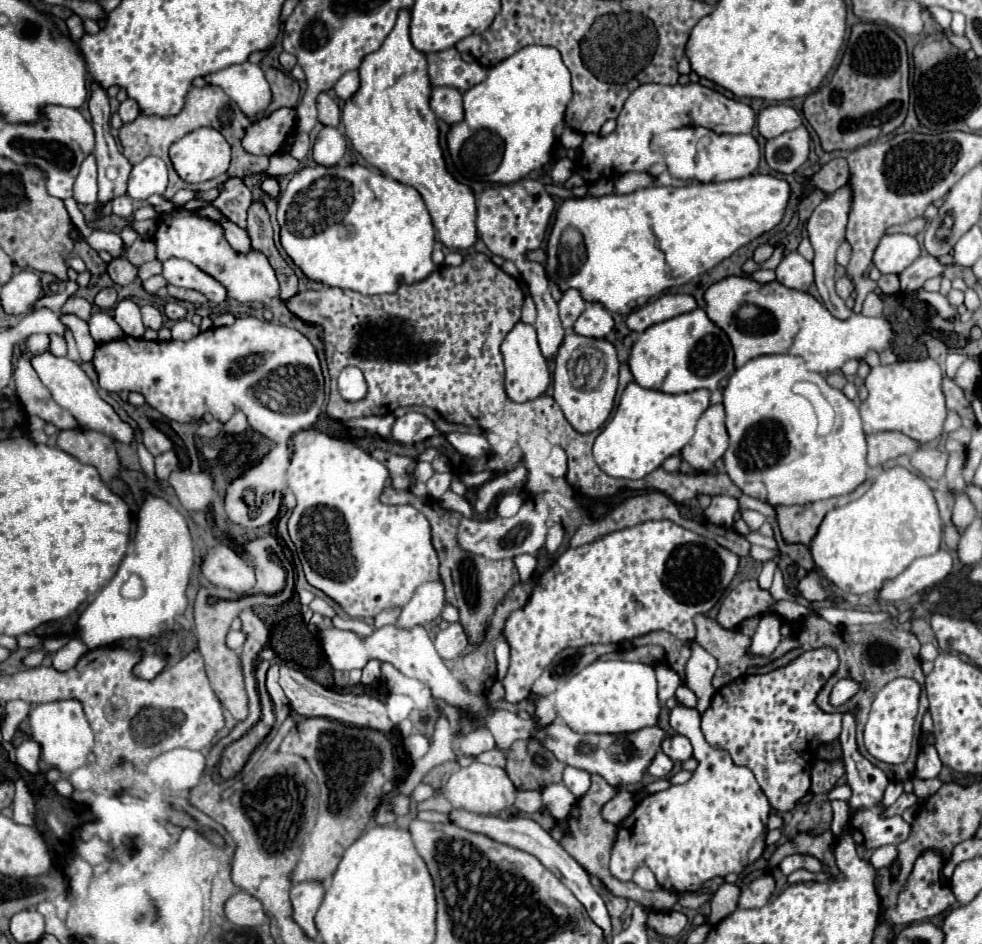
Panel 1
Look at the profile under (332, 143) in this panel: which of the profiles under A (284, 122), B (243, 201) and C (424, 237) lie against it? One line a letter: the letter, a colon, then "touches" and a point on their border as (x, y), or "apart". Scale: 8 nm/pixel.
A: apart
B: apart
C: touches (327, 166)

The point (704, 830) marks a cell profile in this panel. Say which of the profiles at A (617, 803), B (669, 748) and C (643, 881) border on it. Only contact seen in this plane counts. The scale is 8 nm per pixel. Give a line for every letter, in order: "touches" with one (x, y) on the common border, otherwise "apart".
A: touches (629, 814)
B: touches (687, 739)
C: touches (650, 870)

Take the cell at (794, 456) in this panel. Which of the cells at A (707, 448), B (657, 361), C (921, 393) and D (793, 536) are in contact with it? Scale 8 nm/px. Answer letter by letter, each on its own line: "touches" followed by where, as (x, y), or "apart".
A: touches (726, 430)
B: touches (728, 377)
C: touches (863, 428)
D: touches (795, 504)

